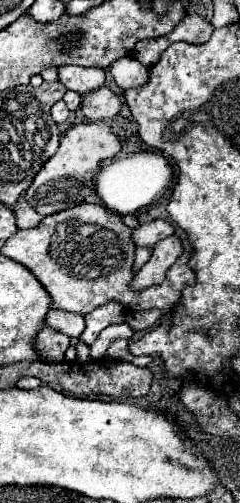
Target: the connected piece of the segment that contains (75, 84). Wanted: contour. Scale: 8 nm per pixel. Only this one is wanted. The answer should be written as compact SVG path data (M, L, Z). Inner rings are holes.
M66 65L58 69L58 81L68 89L82 93L90 93L105 82L105 69L95 67L74 67Z

